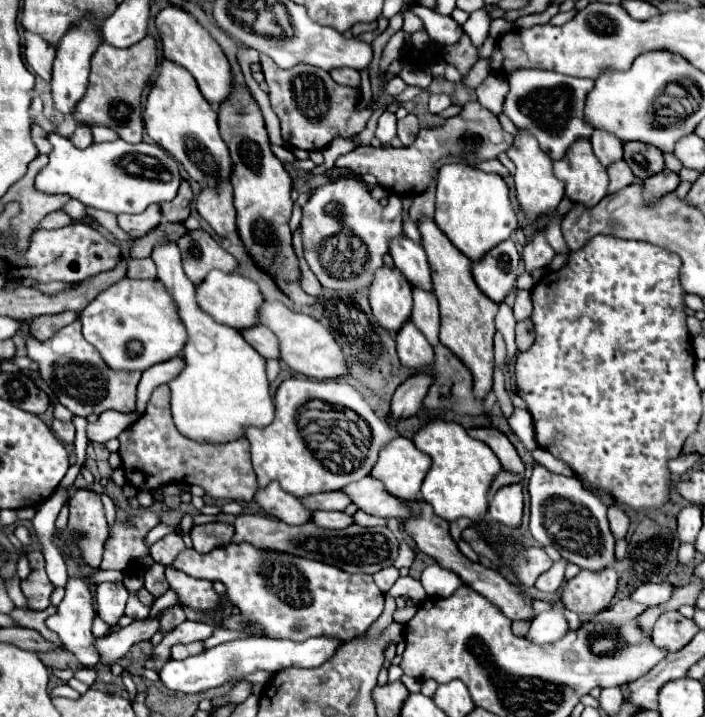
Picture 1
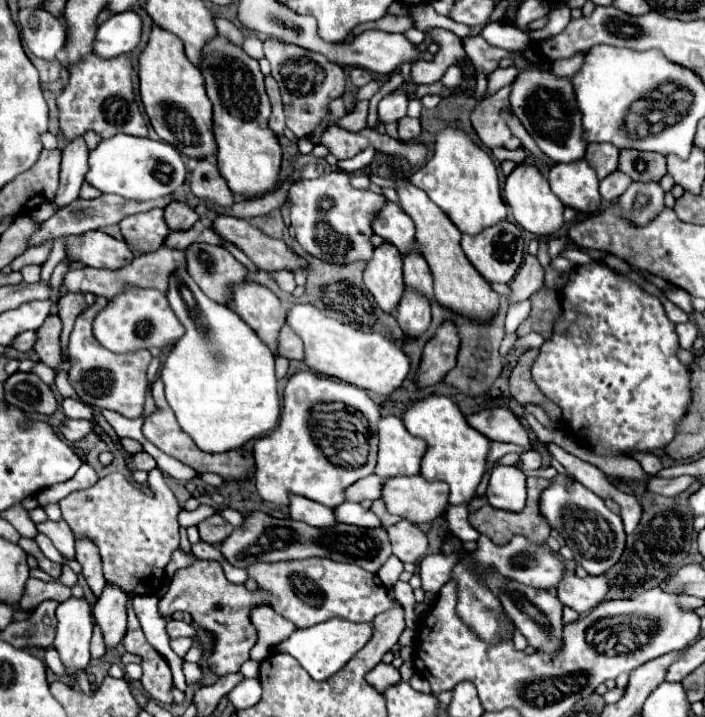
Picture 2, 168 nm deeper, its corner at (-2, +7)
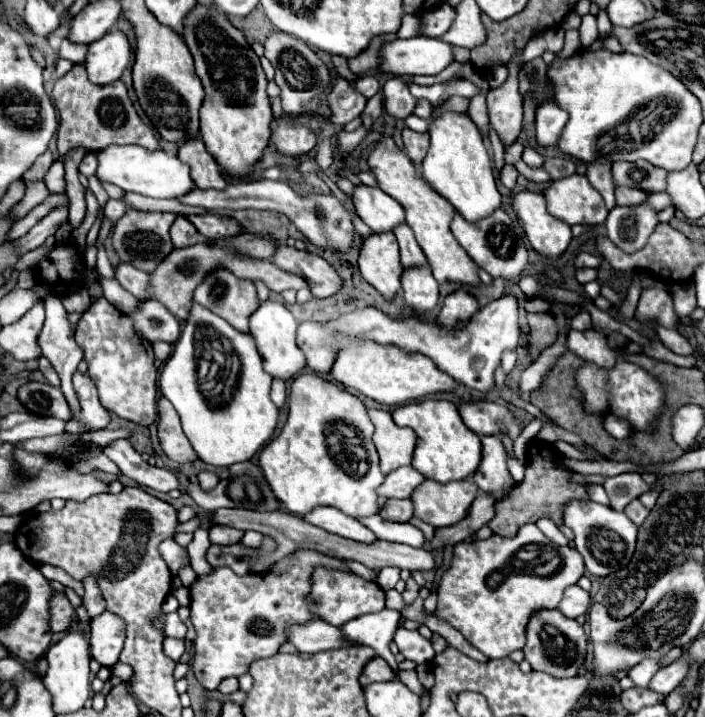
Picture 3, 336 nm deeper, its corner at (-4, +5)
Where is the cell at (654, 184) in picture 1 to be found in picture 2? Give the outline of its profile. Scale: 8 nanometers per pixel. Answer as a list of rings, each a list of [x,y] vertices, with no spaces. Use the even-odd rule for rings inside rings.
[[[634,181],[620,197],[620,205],[628,221],[646,225],[664,209],[664,189],[658,181]]]

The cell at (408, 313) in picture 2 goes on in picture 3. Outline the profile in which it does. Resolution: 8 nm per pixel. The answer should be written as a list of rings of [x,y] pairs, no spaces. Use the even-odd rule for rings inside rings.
[[[430,265],[406,267],[402,273],[402,297],[418,313],[430,311],[438,303],[438,281],[434,279]]]

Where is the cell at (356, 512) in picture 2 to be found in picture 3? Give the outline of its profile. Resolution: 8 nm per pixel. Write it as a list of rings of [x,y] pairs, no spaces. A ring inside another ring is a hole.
[[[372,515],[368,519],[360,519],[366,527],[370,527],[378,539],[386,539],[392,543],[406,543],[412,547],[422,547],[424,535],[418,527],[410,523],[394,523],[394,521],[384,521],[380,515]]]

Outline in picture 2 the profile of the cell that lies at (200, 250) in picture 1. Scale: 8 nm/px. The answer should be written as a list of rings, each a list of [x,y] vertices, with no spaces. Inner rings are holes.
[[[192,243],[184,253],[188,273],[204,295],[216,303],[224,305],[230,297],[228,285],[246,279],[246,267],[220,245]]]

